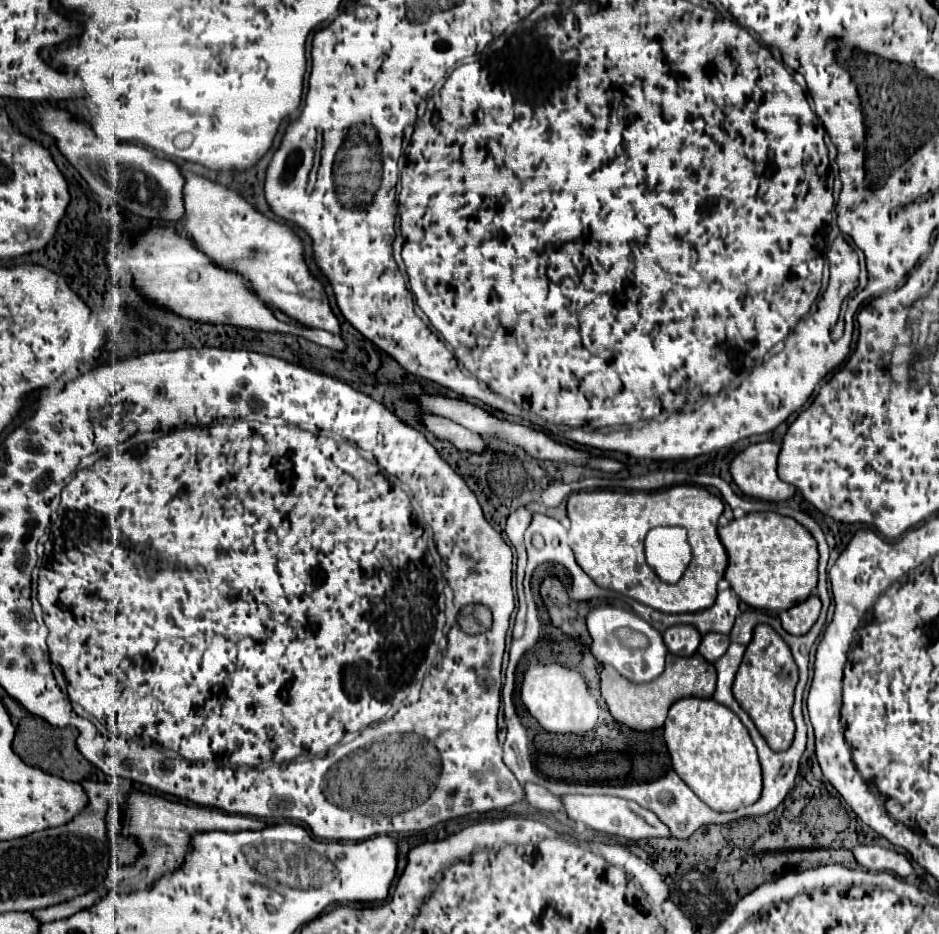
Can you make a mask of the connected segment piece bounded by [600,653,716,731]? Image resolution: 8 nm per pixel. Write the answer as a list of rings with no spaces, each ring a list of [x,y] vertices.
[[[694,653],[692,657],[668,655],[666,669],[658,679],[654,679],[654,683],[642,683],[642,685],[630,683],[628,679],[622,679],[622,675],[618,675],[618,671],[614,671],[614,667],[610,665],[604,665],[600,675],[602,675],[602,697],[606,699],[612,717],[638,731],[650,731],[662,727],[668,709],[674,701],[682,697],[708,699],[716,689],[716,669],[714,665],[706,663],[706,659],[702,659],[702,655],[698,653]]]

